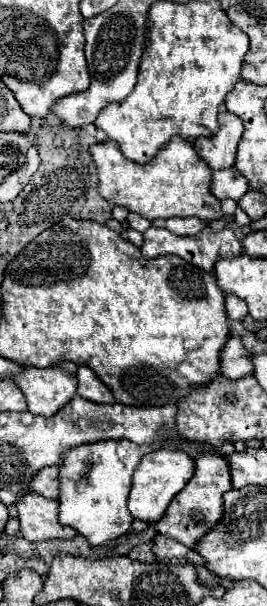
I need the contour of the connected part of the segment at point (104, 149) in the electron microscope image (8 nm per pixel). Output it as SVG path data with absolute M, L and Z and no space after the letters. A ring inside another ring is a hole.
M175 136L169 140L165 148L147 164L137 164L123 156L119 146L113 140L103 144L95 144L91 148L97 178L99 178L99 194L109 200L111 204L119 204L145 216L147 220L155 218L201 218L201 220L225 220L227 224L233 223L234 216L225 216L221 212L219 200L211 192L211 168L205 166L197 150L189 140L183 136Z

